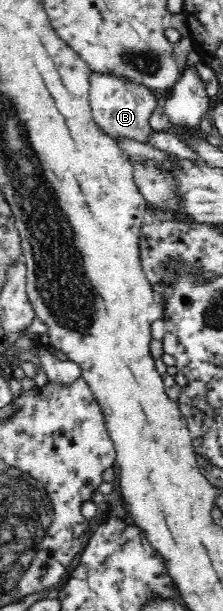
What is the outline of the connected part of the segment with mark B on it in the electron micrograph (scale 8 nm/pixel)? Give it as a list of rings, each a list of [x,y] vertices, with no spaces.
[[[94,72],[91,77],[89,105],[95,122],[108,134],[115,138],[130,138],[153,145],[156,131],[150,126],[150,118],[154,119],[157,101],[153,91],[114,76],[105,76]]]

